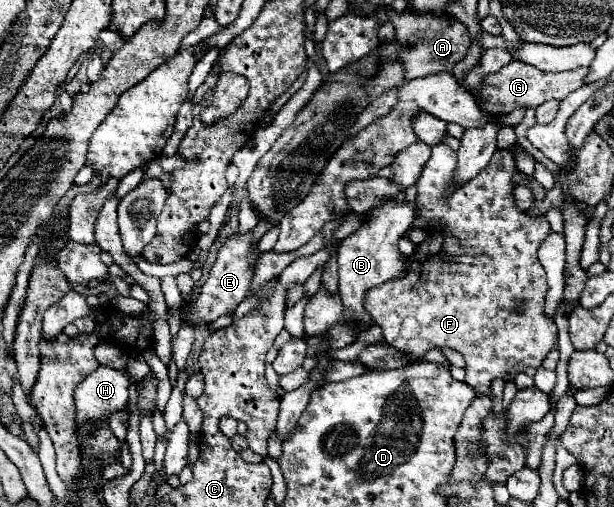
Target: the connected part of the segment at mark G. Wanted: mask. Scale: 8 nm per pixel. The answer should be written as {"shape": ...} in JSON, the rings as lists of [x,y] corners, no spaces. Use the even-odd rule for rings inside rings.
{"shape":[[[512,60],[506,68],[498,74],[490,74],[486,78],[486,86],[482,88],[482,98],[486,98],[486,108],[490,112],[514,112],[516,108],[536,108],[548,100],[564,100],[570,92],[584,86],[584,78],[588,76],[590,68],[576,68],[570,72],[542,72],[530,64]]]}

